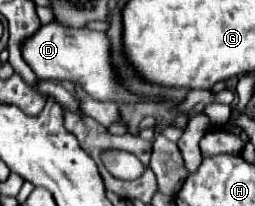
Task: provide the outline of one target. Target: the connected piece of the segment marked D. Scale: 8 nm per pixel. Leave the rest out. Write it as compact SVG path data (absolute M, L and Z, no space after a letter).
M51 22L41 26L33 36L29 36L21 44L21 56L37 74L39 80L67 80L79 82L89 96L95 100L109 102L135 102L139 100L135 94L123 90L123 86L115 78L115 70L109 64L109 40L105 32L93 32L89 28L71 28L61 26L59 22Z

